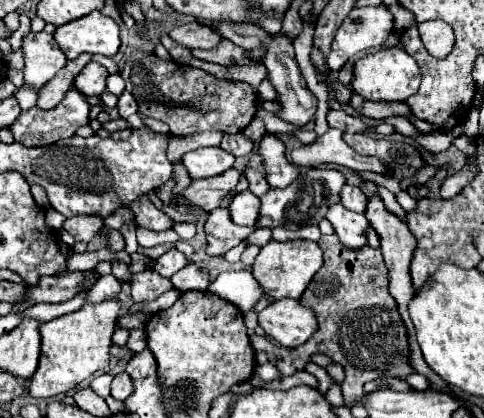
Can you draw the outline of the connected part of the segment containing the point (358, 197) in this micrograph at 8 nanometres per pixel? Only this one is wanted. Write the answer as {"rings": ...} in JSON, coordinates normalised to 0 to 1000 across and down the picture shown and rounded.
{"rings":[[[711,443],[702,452],[702,481],[715,500],[723,505],[736,505],[736,510],[752,510],[756,505],[756,486],[760,486],[760,471],[744,457],[744,447],[731,447],[731,443]]]}

